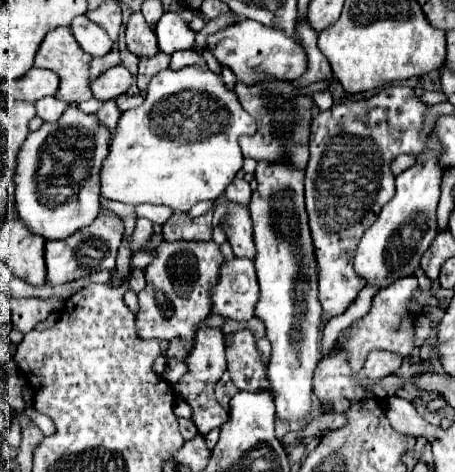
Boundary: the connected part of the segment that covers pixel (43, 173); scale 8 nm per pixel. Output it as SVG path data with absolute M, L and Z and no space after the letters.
M70 105L58 121L44 123L38 131L28 135L16 169L16 209L28 231L46 241L60 241L88 227L96 219L100 213L100 169L108 155L108 145L110 131L98 125L96 115L86 115L76 105Z

